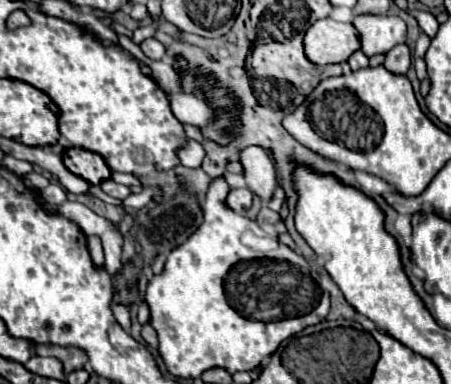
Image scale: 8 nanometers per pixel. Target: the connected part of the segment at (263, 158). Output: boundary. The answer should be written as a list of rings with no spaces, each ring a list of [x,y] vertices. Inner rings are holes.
[[[250,145],[240,151],[240,163],[242,163],[242,177],[252,193],[256,193],[260,199],[270,201],[274,195],[274,189],[278,185],[278,175],[274,171],[274,165],[266,151],[258,145]]]

